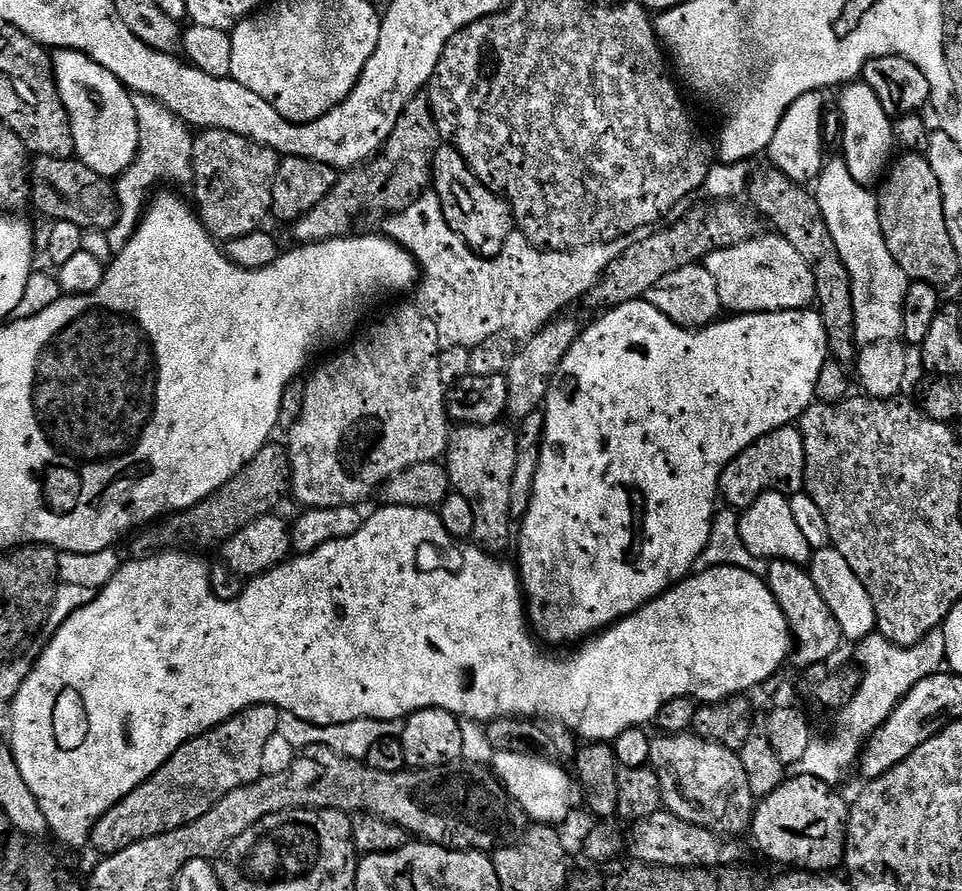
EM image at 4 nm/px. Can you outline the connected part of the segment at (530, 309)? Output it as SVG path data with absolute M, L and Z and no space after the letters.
M425 190L416 197L415 200L410 204L405 204L399 212L387 217L382 224L383 235L387 236L388 239L396 241L397 244L401 244L404 249L411 252L412 257L415 258L418 265L419 280L418 289L420 288L420 296L423 307L426 309L429 316L432 317L432 321L438 326L438 334L440 335L441 345L450 347L466 347L468 349L473 348L475 344L481 344L486 342L486 338L490 338L494 334L499 332L507 332L516 338L527 338L532 336L543 328L549 320L561 315L565 311L564 308L571 300L576 300L585 297L588 292L591 291L593 285L599 280L601 273L607 270L610 262L617 260L619 256L624 252L624 244L615 244L613 240L607 241L602 244L592 244L588 248L577 248L570 252L549 252L543 248L535 248L528 239L525 238L519 230L513 231L510 238L506 238L504 243L504 249L491 258L485 258L483 256L477 256L471 248L468 247L468 243L463 240L458 233L454 230L450 230L450 226L446 222L446 218L442 214L442 202L438 198L438 194L431 190Z

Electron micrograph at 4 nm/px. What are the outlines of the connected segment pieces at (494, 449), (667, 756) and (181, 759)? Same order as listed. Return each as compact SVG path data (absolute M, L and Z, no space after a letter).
M507 423L461 424L451 429L446 453L448 482L455 491L462 493L474 509L474 530L471 539L485 552L504 554L508 539L514 536L514 517L510 510L510 482L514 482L514 462L518 462L516 432L507 428Z
M660 734L652 741L652 759L650 766L658 774L658 782L660 783L660 789L662 790L662 804L667 811L672 812L678 818L683 820L689 820L692 824L702 824L713 830L725 830L729 828L729 833L740 834L740 832L749 827L752 823L752 813L754 811L754 797L750 790L750 782L746 782L746 770L742 770L742 762L739 755L733 749L722 746L717 740L708 740L699 734Z
M251 704L199 736L185 740L154 775L100 816L92 827L91 847L115 850L134 840L180 828L190 820L197 820L230 790L259 780L262 749L266 738L279 729L281 715L273 704Z

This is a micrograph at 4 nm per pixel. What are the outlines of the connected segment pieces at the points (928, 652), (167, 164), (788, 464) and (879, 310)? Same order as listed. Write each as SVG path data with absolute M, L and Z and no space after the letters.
M935 630L918 641L917 644L904 647L892 644L885 636L871 634L859 641L860 660L859 667L863 676L857 692L849 704L842 708L836 720L836 733L829 740L817 739L812 745L811 752L802 754L802 758L794 766L797 776L818 778L822 782L833 786L840 783L848 776L848 771L853 771L857 765L858 757L869 736L883 724L889 713L896 708L910 689L922 678L932 676L935 672L945 667L946 638L943 631Z
M136 96L133 104L138 122L137 154L130 162L129 168L120 176L115 177L114 187L118 210L116 211L116 221L106 232L110 250L114 254L122 251L126 242L136 232L140 218L150 203L150 197L154 190L161 187L159 184L163 180L169 180L172 184L185 184L185 186L191 185L192 182L193 129L185 124L182 118L175 116L166 105L159 104L148 96Z
M789 426L779 428L773 432L767 432L760 440L755 440L742 454L738 454L727 464L720 475L719 495L736 510L743 510L751 506L763 492L782 492L785 494L795 494L804 488L804 439L799 427Z
M842 158L829 159L814 181L814 195L822 210L822 218L826 218L830 238L834 238L834 246L838 246L838 254L842 254L842 262L850 274L856 338L861 345L873 344L879 340L894 340L901 335L902 306L910 283L908 275L898 266L898 262L894 262L894 258L886 246L886 238L882 234L880 225L880 211L876 205L876 196L868 192L871 191L865 185L854 182L854 177L850 175L850 170Z

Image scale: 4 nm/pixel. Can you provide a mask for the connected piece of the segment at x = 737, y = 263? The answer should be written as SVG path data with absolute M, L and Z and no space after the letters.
M777 232L715 251L706 256L702 264L716 282L723 307L734 314L801 311L816 300L816 280L811 266L789 240Z

